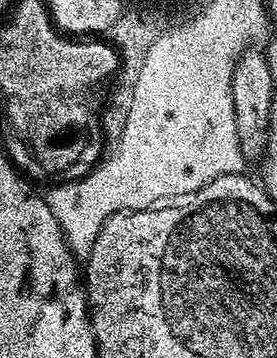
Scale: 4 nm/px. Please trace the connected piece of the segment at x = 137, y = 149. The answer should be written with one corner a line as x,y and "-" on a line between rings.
203,17
195,29
175,33
175,37
165,37
155,49
151,49
151,57
147,57
147,65
143,65
143,77
139,77
139,89
135,89
131,121
127,121
127,133
123,133
119,149
107,157
103,169
92,169
78,181
60,181
48,188
51,190
46,190
49,211
53,211
53,219
57,219
76,258
87,258
101,227
114,213
149,209
168,199
186,199
221,175
244,172
245,158
239,146
231,76
235,62
248,48
243,42
243,33
255,33
255,29
259,29
259,25
247,21
247,17
211,17
211,21

